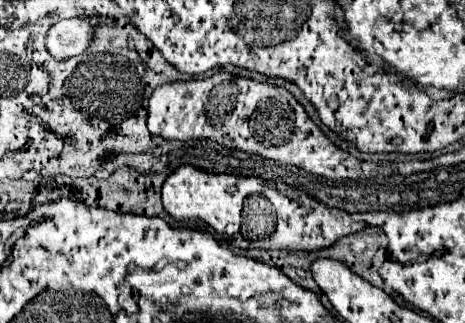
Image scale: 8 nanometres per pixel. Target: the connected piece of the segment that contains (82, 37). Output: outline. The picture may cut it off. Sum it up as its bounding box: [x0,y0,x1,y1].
[47,18,91,60]

